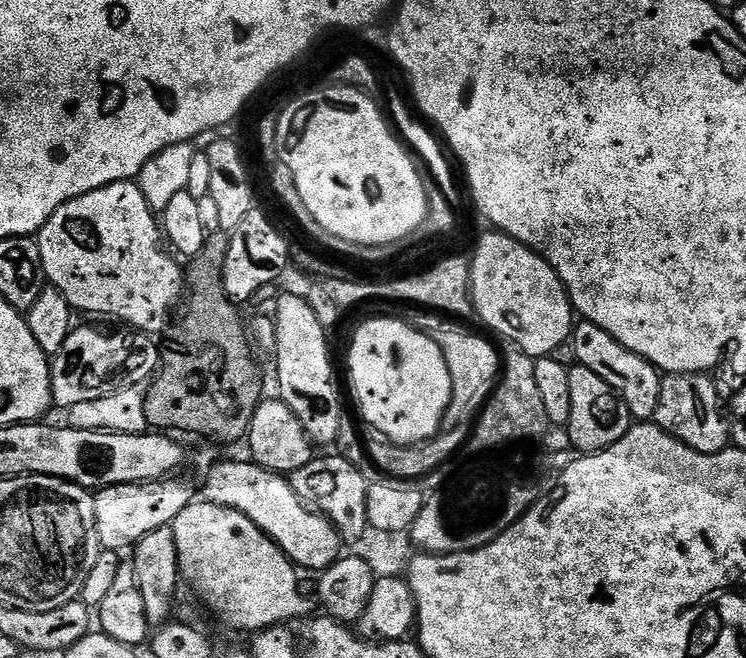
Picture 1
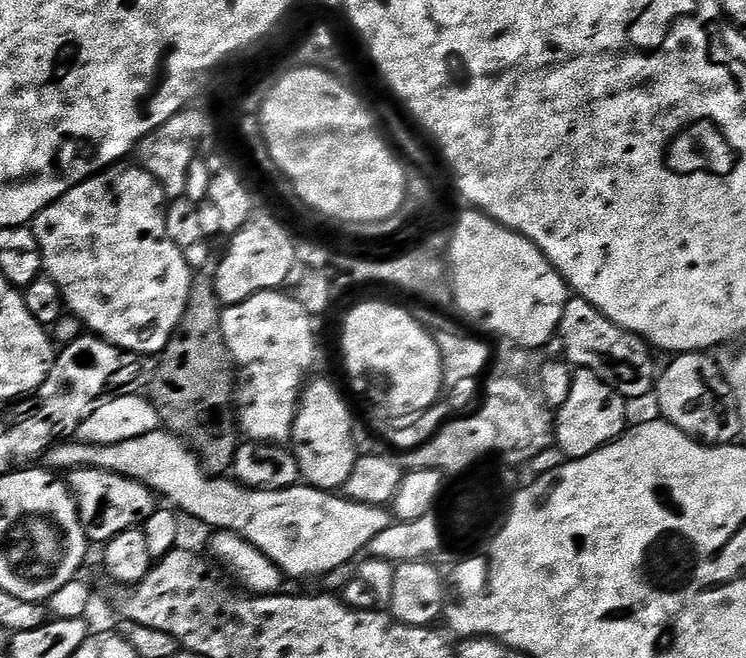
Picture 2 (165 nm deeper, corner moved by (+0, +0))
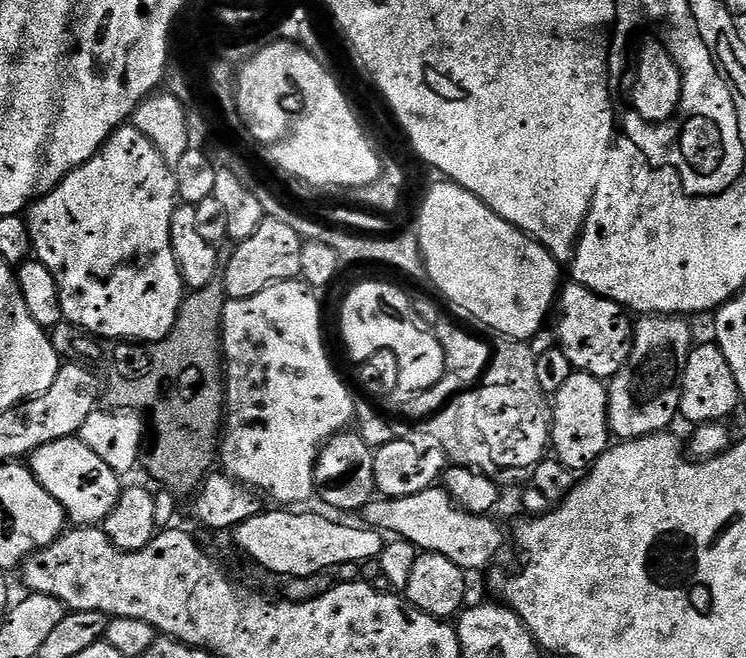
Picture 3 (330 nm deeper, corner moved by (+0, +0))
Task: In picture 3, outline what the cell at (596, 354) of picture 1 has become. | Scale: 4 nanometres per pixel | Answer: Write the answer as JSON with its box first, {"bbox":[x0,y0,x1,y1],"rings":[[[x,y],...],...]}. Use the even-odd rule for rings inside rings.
{"bbox":[555,282,634,382],"rings":[[[575,282],[565,283],[559,289],[558,312],[559,308],[560,321],[556,324],[555,343],[560,352],[570,358],[573,369],[605,382],[619,375],[632,354],[634,324],[629,313],[613,300],[607,300],[605,296]]]}

